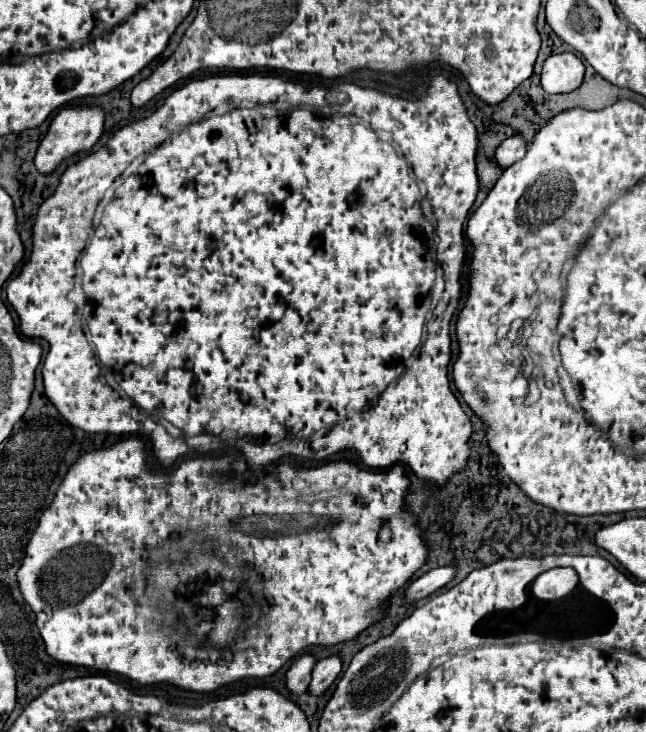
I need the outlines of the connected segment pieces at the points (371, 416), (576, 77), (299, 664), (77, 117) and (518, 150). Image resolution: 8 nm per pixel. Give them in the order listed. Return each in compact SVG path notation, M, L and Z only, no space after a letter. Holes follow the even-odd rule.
M235 73L235 74L219 74L219 76L209 76L209 78L203 78L203 80L193 80L193 82L189 82L189 84L187 84L187 86L183 86L183 88L179 88L179 90L175 90L175 92L173 92L173 94L171 94L171 96L169 96L169 98L167 98L167 100L165 100L165 102L163 102L163 106L159 106L159 108L157 108L157 110L155 110L155 112L153 112L153 114L151 114L151 116L147 116L147 118L141 118L141 120L135 120L135 122L131 122L131 124L127 124L127 126L123 126L123 128L121 128L121 130L117 130L117 132L115 132L115 134L113 134L113 136L111 136L111 138L109 138L109 140L107 140L107 144L105 144L105 146L103 146L103 148L101 148L101 150L99 150L99 152L95 152L95 154L87 154L87 156L85 156L85 158L81 158L81 160L77 160L77 164L71 164L71 166L67 166L67 168L65 168L65 172L63 172L63 174L61 174L61 178L59 178L59 184L57 184L57 188L55 188L55 192L53 192L53 194L51 194L51 196L47 196L47 198L45 198L45 200L43 200L43 204L41 204L41 206L39 206L39 210L37 210L37 216L35 216L35 224L33 224L33 248L31 248L31 256L29 256L29 260L27 260L27 262L25 262L25 264L23 264L23 268L21 268L21 272L19 272L19 276L17 276L17 278L13 278L13 280L9 280L9 282L7 282L7 290L5 290L5 292L7 292L7 300L9 300L9 304L11 304L11 306L13 306L13 310L15 310L15 312L17 312L17 316L19 316L19 330L21 330L21 334L23 334L23 336L27 336L27 338L31 338L31 340L33 340L33 338L41 338L41 340L45 340L45 342L49 342L49 352L47 352L47 356L45 356L45 362L43 362L43 384L45 384L45 396L47 396L47 398L49 398L49 402L51 402L51 404L53 404L53 406L55 406L55 408L57 408L57 410L59 410L59 414L61 414L61 416L63 416L63 418L65 418L65 420L67 420L67 422L69 422L69 424L71 424L71 426L75 426L75 428L81 428L81 430L85 430L85 432L89 432L89 434L117 434L117 436L137 436L137 434L141 434L141 436L145 436L145 438L149 438L149 440L151 440L151 448L153 448L153 454L155 454L155 458L157 458L157 462L159 462L159 464L161 464L161 466L165 466L165 468L169 468L169 466L173 466L173 464L175 464L175 460L177 460L177 458L179 458L179 457L180 457L180 456L183 456L183 455L184 455L184 454L187 454L187 451L188 451L188 452L189 452L189 451L193 451L193 450L194 450L194 449L195 449L195 451L196 451L196 452L198 452L198 453L203 453L203 454L210 454L210 453L213 453L213 452L215 452L215 451L217 451L217 450L218 450L218 448L219 448L219 450L220 450L220 451L222 451L222 450L223 450L223 446L224 446L224 444L225 444L225 443L224 443L224 440L227 440L227 448L228 448L228 447L229 447L229 448L232 448L232 447L233 447L233 446L234 446L234 440L235 440L235 449L236 449L236 450L237 450L237 451L238 451L238 452L241 452L241 453L242 453L242 454L243 454L243 456L244 456L244 459L245 459L245 461L246 461L246 464L247 464L247 470L248 470L248 472L249 472L249 473L250 473L250 474L251 474L251 475L253 475L253 476L254 476L254 475L258 475L258 474L259 474L259 472L260 472L260 473L262 473L262 472L263 472L263 470L264 470L264 468L265 468L265 467L266 467L266 466L268 466L268 465L269 465L269 464L273 464L273 462L274 462L274 463L277 463L277 462L278 462L278 460L280 460L280 458L285 458L285 457L288 457L288 458L290 458L290 457L293 457L293 456L294 456L294 457L297 457L297 458L300 458L300 459L301 459L301 460L325 460L325 458L329 458L329 456L333 456L333 454L337 454L337 452L341 452L341 450L353 450L353 452L355 452L355 454L357 454L357 458L359 458L359 460L361 460L361 464L365 464L365 466L369 466L369 468L375 468L375 470L379 470L379 468L391 468L391 466L395 466L395 464L403 464L403 466L407 466L407 468L411 468L411 472L413 472L413 474L415 474L415 476L417 476L417 478L421 478L421 480L423 480L423 482L427 482L427 484L433 484L433 486L435 486L435 488L443 488L443 486L445 486L445 484L447 484L447 482L449 482L449 478L451 478L451 476L455 476L455 474L459 474L459 472L463 472L463 470L465 470L465 468L467 468L467 464L469 464L469 454L471 454L471 446L469 446L469 438L471 438L471 434L473 434L473 422L471 422L471 418L469 418L469 416L467 416L467 414L465 414L465 412L463 412L463 408L461 408L461 404L459 404L459 400L457 400L457 398L455 398L455 394L453 394L453 392L451 392L451 386L449 386L449 378L447 378L447 366L449 366L449 362L451 362L451 334L449 334L449 328L451 328L451 318L453 318L453 314L455 314L455 310L457 310L457 306L459 306L459 300L461 300L461 292L463 292L463 284L461 284L461 272L463 272L463 266L465 266L465 254L467 254L467 248L465 248L465 238L463 238L463 226L465 226L465 220L467 220L467 214L469 214L469 210L471 210L471 206L473 206L473 202L475 202L475 198L477 198L477 192L479 192L479 180L477 180L477 172L475 172L475 170L477 170L477 168L475 168L475 166L477 166L477 160L475 160L475 158L477 158L477 146L479 146L479 138L477 138L477 130L475 130L475 126L473 126L473 124L471 124L471 120L469 120L469 116L467 116L467 110L465 110L465 106L463 106L463 102L461 102L461 98L459 98L459 94L457 94L457 86L455 86L455 84L453 84L453 82L451 82L451 80L449 80L449 78L447 78L447 76L443 76L443 74L439 74L439 76L433 76L433 78L431 78L431 80L429 80L429 86L427 86L427 90L425 90L425 94L423 94L423 96L421 96L421 98L419 98L419 100L405 100L405 98L399 98L399 96L387 96L387 94L383 94L383 92L379 92L379 90L373 90L373 88L361 88L361 86L357 86L357 84L353 84L353 83L351 83L351 82L340 82L340 83L339 83L339 85L340 85L340 86L339 86L339 87L340 87L340 88L339 88L339 92L345 92L345 94L347 94L347 98L349 98L349 104L347 104L347 106L339 106L339 105L341 105L341 104L336 104L336 105L330 105L330 104L328 104L328 103L327 103L327 100L326 100L326 94L327 94L327 90L326 90L326 88L325 88L325 87L324 87L324 86L321 86L321 85L319 85L319 84L313 84L313 85L310 85L310 84L306 84L306 83L300 83L300 82L292 82L292 81L285 81L285 80L282 80L282 78L280 78L280 77L277 77L277 76L273 76L273 75L263 75L263 76L261 76L261 74L257 74L257 73L255 73L255 74L240 74L240 73ZM245 102L265 102L265 104L257 104L257 106L243 106L243 104L245 104ZM221 104L233 104L233 106L237 106L237 108L235 108L235 110L229 110L229 112L225 112L225 114L221 114L221 116L211 116L211 112L213 112L213 110L215 110L215 108L217 108L217 106L221 106ZM326 107L332 107L332 108L333 108L333 109L334 109L334 110L335 110L335 114L333 114L333 113L329 113L329 114L327 114L327 112L323 112L323 110L321 110L321 112L317 112L317 110L318 110L318 111L319 111L319 109L323 109L323 108L326 108ZM408 163L409 163L409 165L410 165L410 167L411 167L411 169L412 169L412 171L413 171L413 173L414 173L414 175L415 175L415 178L416 178L416 180L417 180L417 181L419 181L419 182L425 182L425 184L427 184L427 192L429 192L429 200L431 200L431 206L433 206L433 212L435 212L435 218L437 218L437 234L439 234L439 238L441 238L441 242L439 242L439 246L437 246L437 258L439 258L439 260L441 260L441 266L443 266L443 272L445 272L445 292L443 292L443 298L441 298L441 300L439 300L439 304L437 304L437 306L435 306L435 310L433 310L433 316L431 316L431 320L429 320L429 322L427 322L427 342L425 342L425 344L423 344L423 346L421 346L421 342L423 342L423 326L425 326L425 316L427 316L427 312L429 312L429 306L431 306L431 288L433 288L433 282L435 282L435 276L436 276L436 265L437 265L437 261L438 261L438 260L437 260L437 258L436 258L436 252L435 252L435 251L436 251L436 250L435 250L435 232L433 232L433 226L431 226L431 222L429 222L429 220L427 220L427 218L425 218L425 216L423 216L423 210L421 210L421 192L419 192L419 186L417 186L417 182L415 182L415 180L413 180L413 176L409 176L409 166L407 166L407 164L408 164ZM129 164L141 164L141 166L139 166L139 168L137 168L137 172L135 172L135 174L131 174L131 176L129 176L129 178L125 178L125 180L123 180L123 184L121 184L121 186L119 186L119 188L117 188L117 190L115 190L115 192L113 192L113 198L111 198L111 200L109 200L109 204L107 204L107 206L105 206L105 210L103 210L103 216L101 216L101 222L99 222L99 226L95 226L95 230L93 230L93 236L91 236L91 238L89 238L89 234L91 234L91 228L93 228L93 212L95 212L95 208L97 208L97 204L99 204L99 200L101 200L101 198L103 198L103 194L105 194L105 192L107 192L107 188L109 188L109 186L111 186L111 184L113 184L113 180L115 180L115 178L117 178L117 176L119 176L119 174L121 174L121 172L123 172L123 170L125 170L125 168L127 168L127 166L129 166ZM78 293L85 293L85 294L87 294L87 298L89 298L89 300L91 300L91 304L93 304L93 316L91 316L91 318L89 318L89 322L87 322L87 327L84 327L84 326L82 326L82 330L81 330L81 322L79 322L79 318L77 318L77 314L75 314L75 304L73 304L73 303L74 303L74 298L75 298L75 297L78 297ZM93 352L94 352L94 355L95 355L95 356L96 356L96 358L97 358L97 359L98 359L98 361L99 361L99 363L100 363L100 364L99 364L99 365L100 365L100 367L102 367L102 368L103 368L103 369L102 369L102 371L101 371L101 374L102 374L102 375L101 375L101 374L100 374L100 373L99 373L99 372L97 372L97 360L95 360L95 356L93 356ZM319 430L329 430L329 432L327 432L327 434L325 434L325 436L329 436L329 444L325 444L325 446L319 446L319 448L317 448L317 452L315 452L315 450L312 450L312 448L311 448L311 447L310 447L310 445L309 445L309 444L308 444L308 443L307 443L307 442L305 442L305 441L304 441L304 440L309 440L309 438L311 438L311 436L313 436L313 434L315 434L315 432L319 432ZM201 432L207 432L207 434L213 434L213 436L217 436L217 438L219 438L219 444L218 444L218 445L215 445L215 446L214 446L214 445L213 445L213 446L211 446L211 447L210 447L210 446L206 446L206 447L204 447L204 446L201 446L201 441L199 441L199 434L201 434Z
M565 52L565 54L549 56L543 64L541 86L547 94L573 92L581 86L583 74L585 74L585 66L575 54Z
M305 652L301 654L293 664L291 668L287 670L287 688L295 694L303 694L307 692L309 688L309 682L311 682L311 672L315 668L315 656L311 652Z
M79 104L79 106L67 106L57 110L57 114L51 118L45 138L41 140L37 148L37 156L35 156L37 170L41 170L43 174L49 174L57 168L61 160L77 152L91 150L103 132L103 122L105 122L105 112L101 106L95 106L95 104Z
M513 134L511 138L507 138L505 142L501 142L501 146L495 152L497 164L507 168L511 164L515 164L517 160L521 160L527 152L527 140L521 134Z

